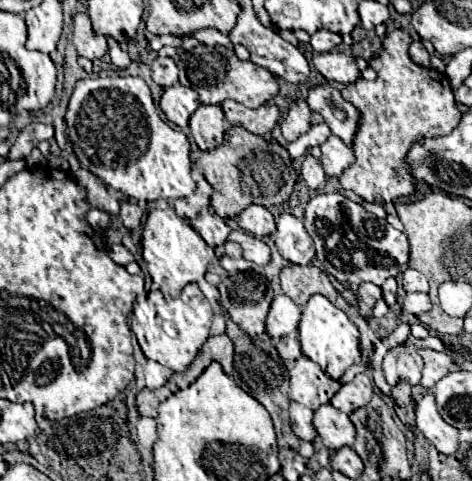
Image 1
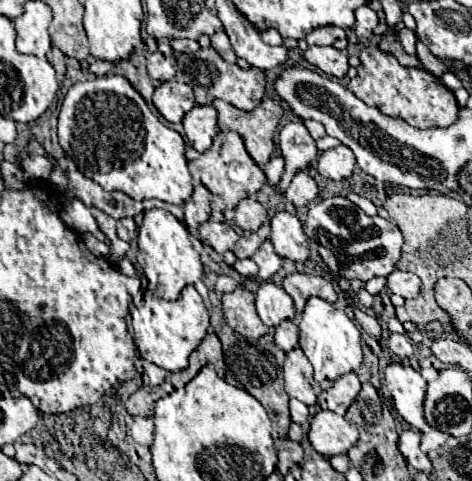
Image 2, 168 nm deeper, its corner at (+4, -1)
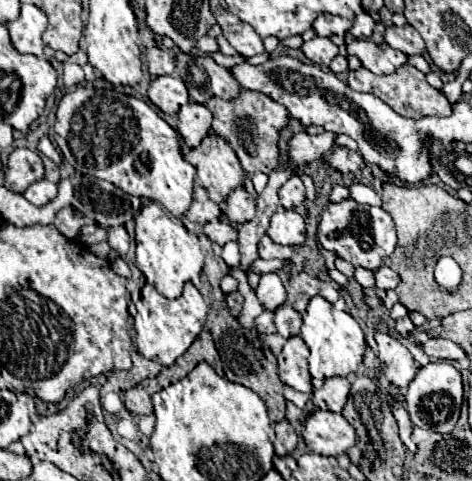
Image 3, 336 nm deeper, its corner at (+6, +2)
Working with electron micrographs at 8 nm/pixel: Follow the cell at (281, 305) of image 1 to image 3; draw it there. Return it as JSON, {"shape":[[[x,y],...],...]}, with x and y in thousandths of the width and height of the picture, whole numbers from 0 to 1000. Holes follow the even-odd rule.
{"shape":[[[555,570],[551,590],[542,595],[542,611],[551,632],[564,644],[585,644],[606,628],[606,603],[589,578],[589,570]]]}

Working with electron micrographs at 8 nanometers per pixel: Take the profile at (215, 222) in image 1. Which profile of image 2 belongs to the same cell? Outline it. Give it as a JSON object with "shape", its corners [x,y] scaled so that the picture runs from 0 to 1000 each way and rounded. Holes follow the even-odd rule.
{"shape":[[[449,455],[424,468],[424,489],[462,526],[475,526],[475,522],[492,518],[496,505],[504,501],[500,480],[483,464],[462,464],[462,459],[449,459]]]}

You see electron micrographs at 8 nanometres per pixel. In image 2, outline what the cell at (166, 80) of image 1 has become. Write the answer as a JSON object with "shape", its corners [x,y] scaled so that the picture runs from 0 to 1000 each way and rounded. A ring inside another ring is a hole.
{"shape":[[[339,106],[314,114],[314,156],[331,168],[360,168],[369,164],[369,131],[352,123]]]}

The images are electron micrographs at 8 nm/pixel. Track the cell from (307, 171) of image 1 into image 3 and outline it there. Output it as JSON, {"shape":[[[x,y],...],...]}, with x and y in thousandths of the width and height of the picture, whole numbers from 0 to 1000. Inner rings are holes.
{"shape":[[[619,366],[597,391],[593,391],[593,424],[602,432],[627,432],[644,424],[648,416],[648,391],[631,366]]]}

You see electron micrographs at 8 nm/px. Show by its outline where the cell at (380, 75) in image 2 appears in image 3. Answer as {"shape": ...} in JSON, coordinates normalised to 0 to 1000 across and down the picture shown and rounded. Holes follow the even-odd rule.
{"shape":[[[856,133],[835,154],[818,154],[818,158],[797,158],[775,141],[742,146],[737,179],[754,191],[784,191],[784,195],[809,204],[814,212],[822,212],[822,220],[835,233],[843,233],[856,245],[886,249],[886,245],[898,245],[898,241],[953,241],[958,237],[958,216],[949,212],[949,204],[932,187],[915,183],[903,170],[903,158],[869,133]]]}

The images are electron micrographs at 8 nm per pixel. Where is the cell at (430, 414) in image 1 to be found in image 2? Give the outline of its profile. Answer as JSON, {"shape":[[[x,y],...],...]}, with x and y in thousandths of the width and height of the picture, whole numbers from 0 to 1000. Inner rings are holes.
{"shape":[[[822,755],[814,767],[818,805],[831,817],[843,859],[886,896],[911,896],[898,875],[898,809],[903,792],[894,780],[856,755]]]}

